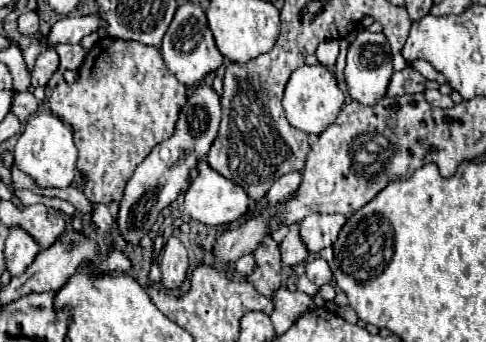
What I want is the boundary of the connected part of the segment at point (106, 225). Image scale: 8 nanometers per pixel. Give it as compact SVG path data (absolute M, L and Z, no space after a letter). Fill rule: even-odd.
M102 203L92 205L90 217L92 217L92 223L94 223L98 229L102 229L102 231L106 231L106 233L112 231L112 215L110 215L110 211L108 211L106 205L102 205Z

